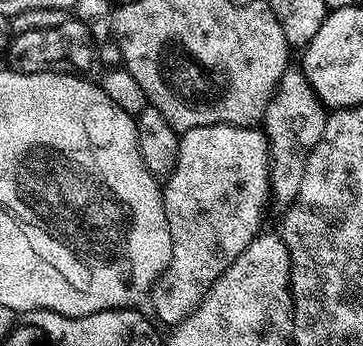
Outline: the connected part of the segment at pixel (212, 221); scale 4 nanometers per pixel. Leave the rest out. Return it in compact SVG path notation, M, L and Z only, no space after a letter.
M204 126L191 128L181 134L179 156L163 186L167 224L171 228L171 260L167 268L153 285L151 299L158 323L166 322L169 328L185 321L213 282L251 244L251 240L262 233L261 221L265 218L265 205L271 202L271 163L269 139L260 129L247 126Z

